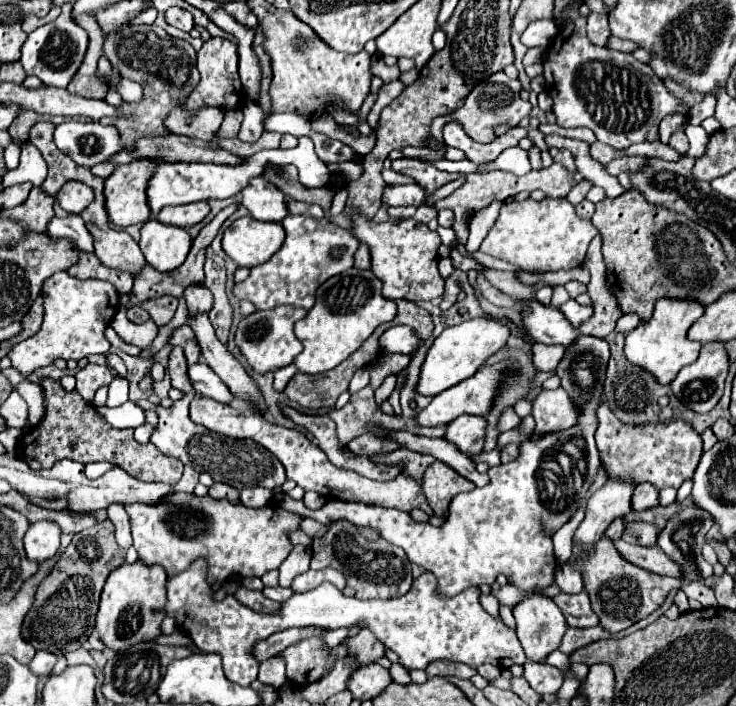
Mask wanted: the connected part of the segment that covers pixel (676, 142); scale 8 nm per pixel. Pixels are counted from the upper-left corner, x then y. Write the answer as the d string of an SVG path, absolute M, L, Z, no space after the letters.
M676 131L676 133L670 137L670 147L684 155L684 153L688 151L688 137L686 137L686 133L684 133L684 131Z

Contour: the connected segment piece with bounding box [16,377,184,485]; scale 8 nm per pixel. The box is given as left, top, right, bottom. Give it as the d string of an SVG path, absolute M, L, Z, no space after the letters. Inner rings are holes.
M46 377L40 381L44 389L44 417L28 433L20 437L16 445L16 457L26 461L30 469L50 469L60 459L74 459L80 463L108 461L122 467L126 473L140 481L160 481L174 485L180 481L184 465L174 457L158 453L152 443L138 443L134 439L134 429L112 427L90 403L84 403L78 391L66 391L58 381Z

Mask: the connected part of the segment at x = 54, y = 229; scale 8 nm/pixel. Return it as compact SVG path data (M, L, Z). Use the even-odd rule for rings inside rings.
M78 215L52 217L46 233L48 233L50 237L54 237L54 239L60 239L60 237L72 239L78 249L82 249L82 251L86 251L86 253L94 253L92 235L88 233L82 217L78 217Z

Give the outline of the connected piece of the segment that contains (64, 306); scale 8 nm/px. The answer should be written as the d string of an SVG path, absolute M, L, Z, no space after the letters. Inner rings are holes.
M54 273L42 285L44 291L44 321L36 335L14 345L10 351L12 367L20 373L32 373L38 367L50 365L54 359L74 359L80 361L94 353L108 353L110 343L104 335L104 329L112 323L118 307L120 293L108 281L80 281L70 277L68 273Z

